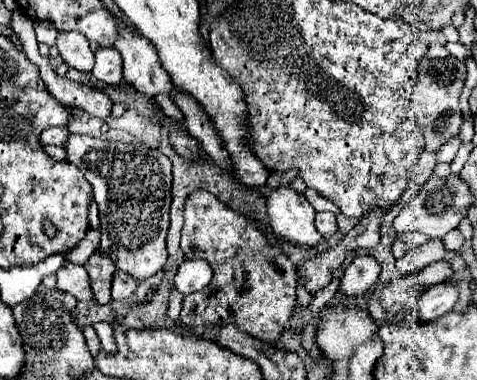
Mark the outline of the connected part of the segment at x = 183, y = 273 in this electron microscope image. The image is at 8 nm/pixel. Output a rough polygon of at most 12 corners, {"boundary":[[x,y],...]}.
{"boundary":[[185,259],[175,287],[189,295],[207,287],[213,272],[203,259]]}

